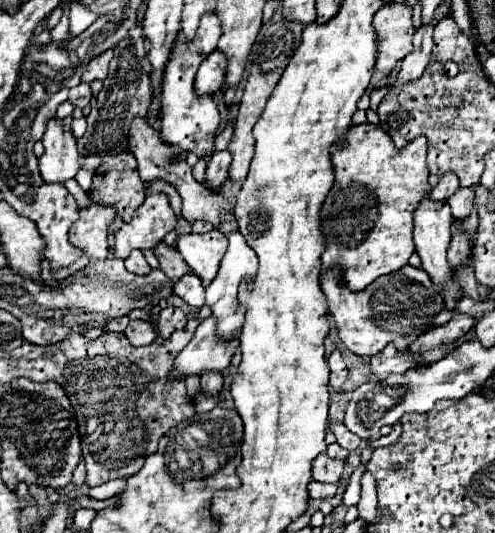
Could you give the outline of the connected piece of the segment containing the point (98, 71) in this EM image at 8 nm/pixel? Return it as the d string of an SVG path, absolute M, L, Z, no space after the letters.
M112 50L102 52L100 56L96 56L94 60L90 60L90 64L86 66L86 72L82 74L82 82L92 82L92 80L104 80L108 76L108 64L112 60Z

